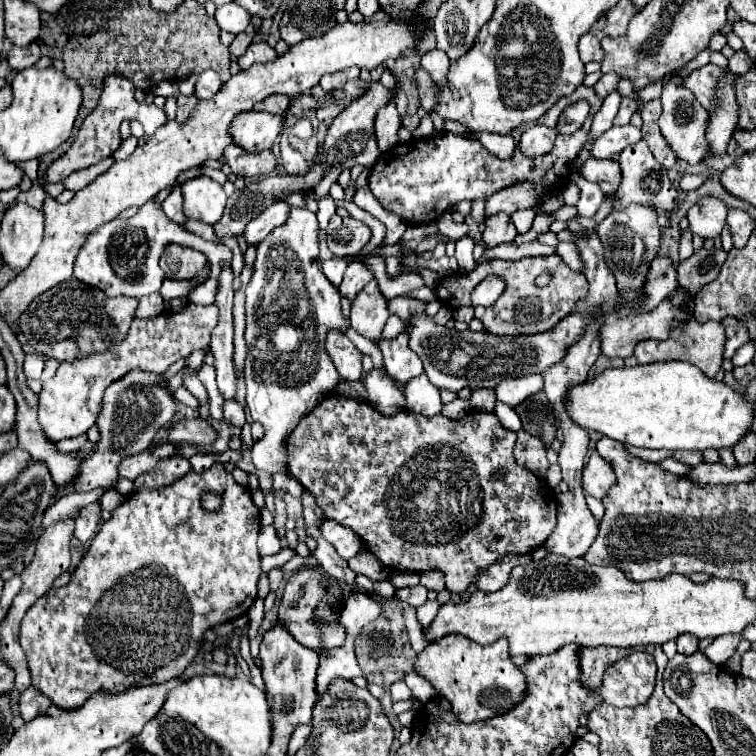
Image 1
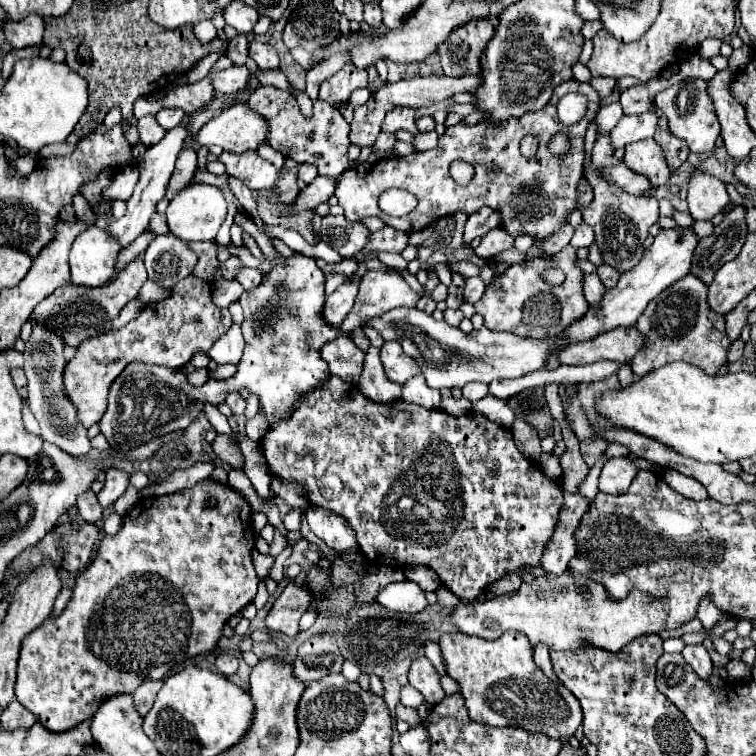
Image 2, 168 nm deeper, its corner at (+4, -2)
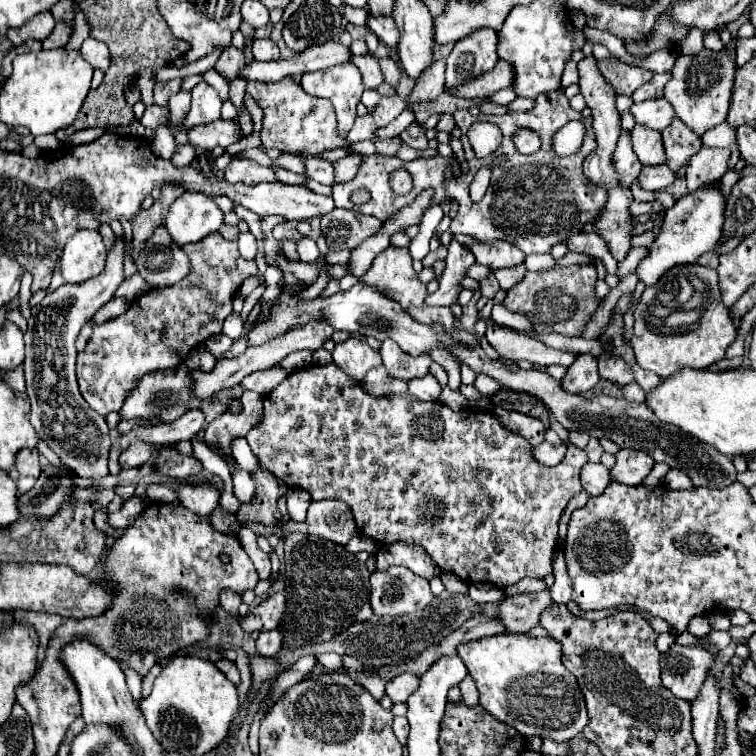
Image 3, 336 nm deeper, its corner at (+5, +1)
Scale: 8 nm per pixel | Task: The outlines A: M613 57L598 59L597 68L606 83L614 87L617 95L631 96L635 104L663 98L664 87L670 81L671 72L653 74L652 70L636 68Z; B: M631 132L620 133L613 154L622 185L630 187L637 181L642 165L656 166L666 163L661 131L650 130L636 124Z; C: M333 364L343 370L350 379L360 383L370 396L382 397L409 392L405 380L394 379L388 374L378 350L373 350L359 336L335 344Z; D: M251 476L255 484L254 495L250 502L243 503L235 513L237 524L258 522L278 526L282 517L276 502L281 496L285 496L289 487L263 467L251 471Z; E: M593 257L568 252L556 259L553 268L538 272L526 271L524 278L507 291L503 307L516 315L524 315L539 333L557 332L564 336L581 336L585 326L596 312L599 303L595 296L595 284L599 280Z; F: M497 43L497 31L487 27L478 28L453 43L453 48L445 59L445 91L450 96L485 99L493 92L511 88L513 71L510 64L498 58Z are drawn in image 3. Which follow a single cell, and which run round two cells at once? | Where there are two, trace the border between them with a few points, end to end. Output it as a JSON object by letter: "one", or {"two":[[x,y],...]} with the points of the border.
{"A":{"two":[[653,74],[649,80],[630,95]]},"B":{"two":[[630,132],[630,146],[642,164]]},"C":{"two":[[381,365],[372,367],[362,377],[360,382]]},"D":"one","E":{"two":[[593,264],[573,263],[567,266],[557,265]]},"F":{"two":[[498,58],[489,71],[475,75],[469,80],[458,83],[451,88],[445,87]]}}

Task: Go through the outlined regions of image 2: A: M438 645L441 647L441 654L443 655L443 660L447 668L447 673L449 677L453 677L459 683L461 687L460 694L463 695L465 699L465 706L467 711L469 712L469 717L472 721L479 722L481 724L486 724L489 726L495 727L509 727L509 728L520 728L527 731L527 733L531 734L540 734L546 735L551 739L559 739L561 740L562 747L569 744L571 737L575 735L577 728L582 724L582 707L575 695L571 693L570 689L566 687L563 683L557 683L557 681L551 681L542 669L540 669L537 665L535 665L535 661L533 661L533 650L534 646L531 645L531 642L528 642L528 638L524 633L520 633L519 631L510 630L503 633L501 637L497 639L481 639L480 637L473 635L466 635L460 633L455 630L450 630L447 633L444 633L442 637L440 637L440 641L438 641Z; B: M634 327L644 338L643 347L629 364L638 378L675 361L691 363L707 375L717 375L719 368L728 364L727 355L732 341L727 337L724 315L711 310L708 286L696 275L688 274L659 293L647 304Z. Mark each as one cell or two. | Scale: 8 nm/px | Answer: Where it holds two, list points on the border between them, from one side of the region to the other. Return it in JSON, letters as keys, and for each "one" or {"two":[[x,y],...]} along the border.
{"A":"one","B":"one"}

